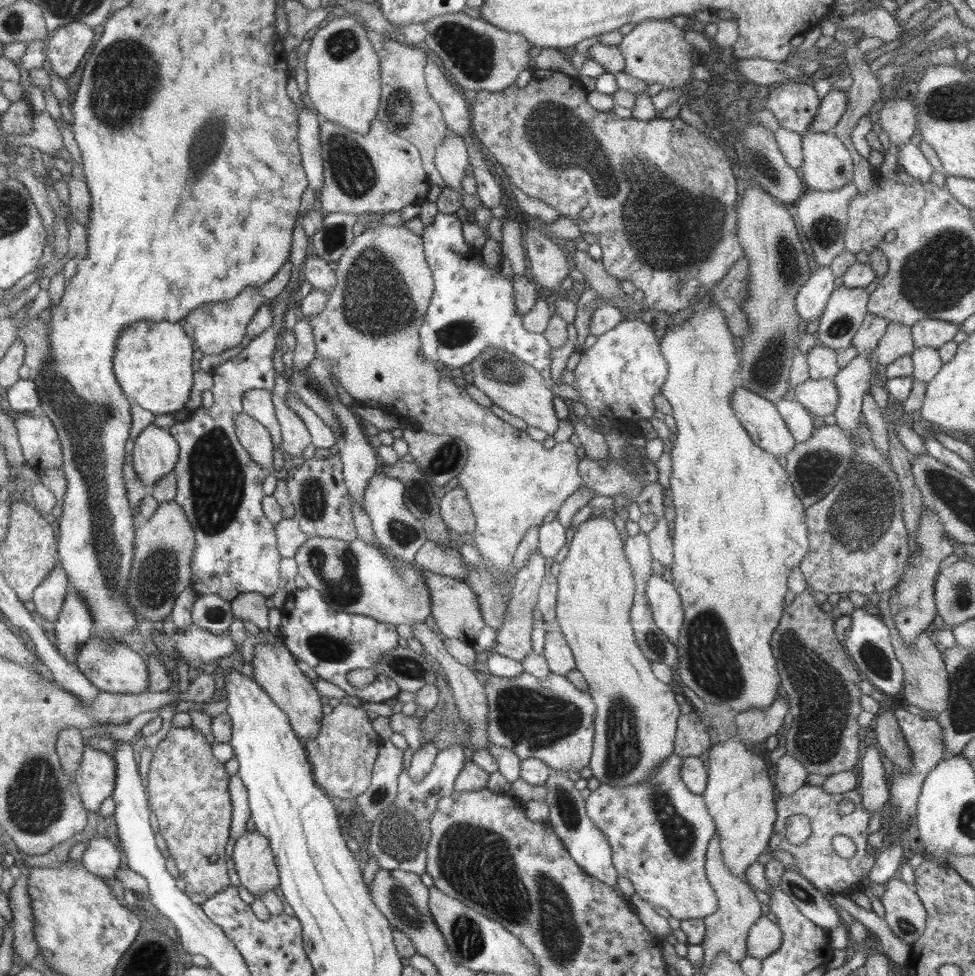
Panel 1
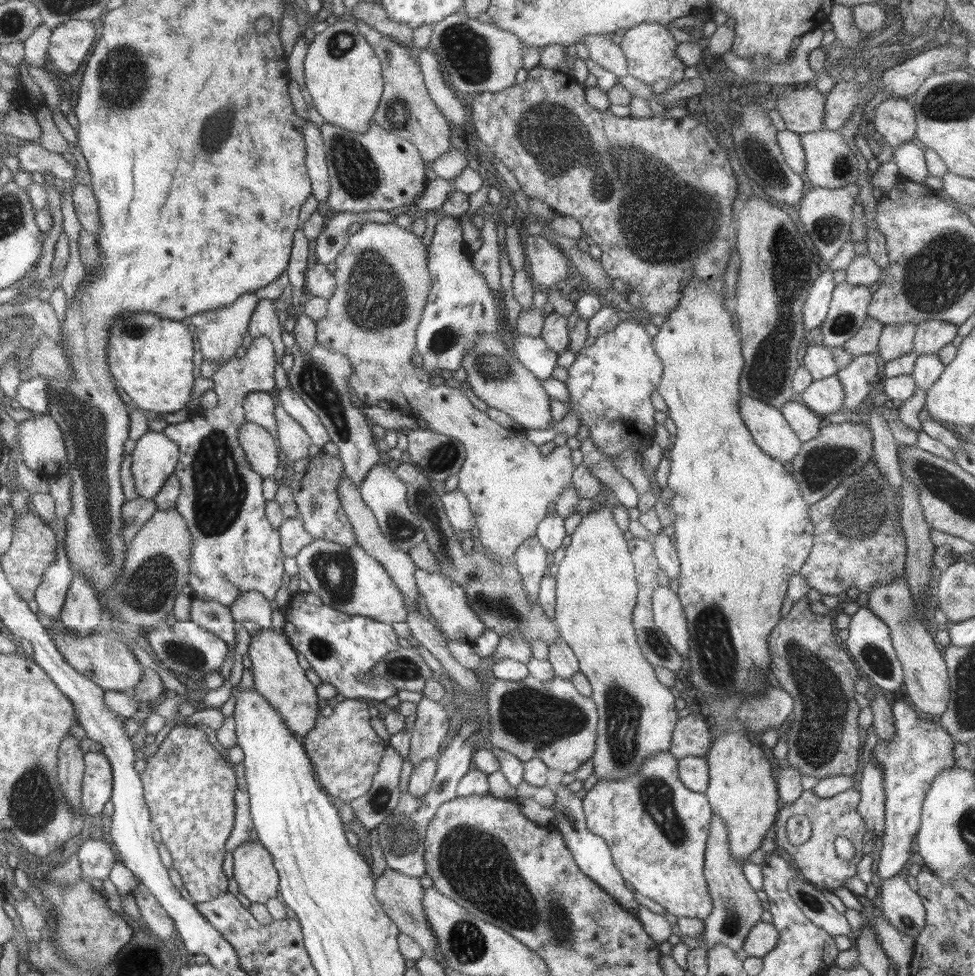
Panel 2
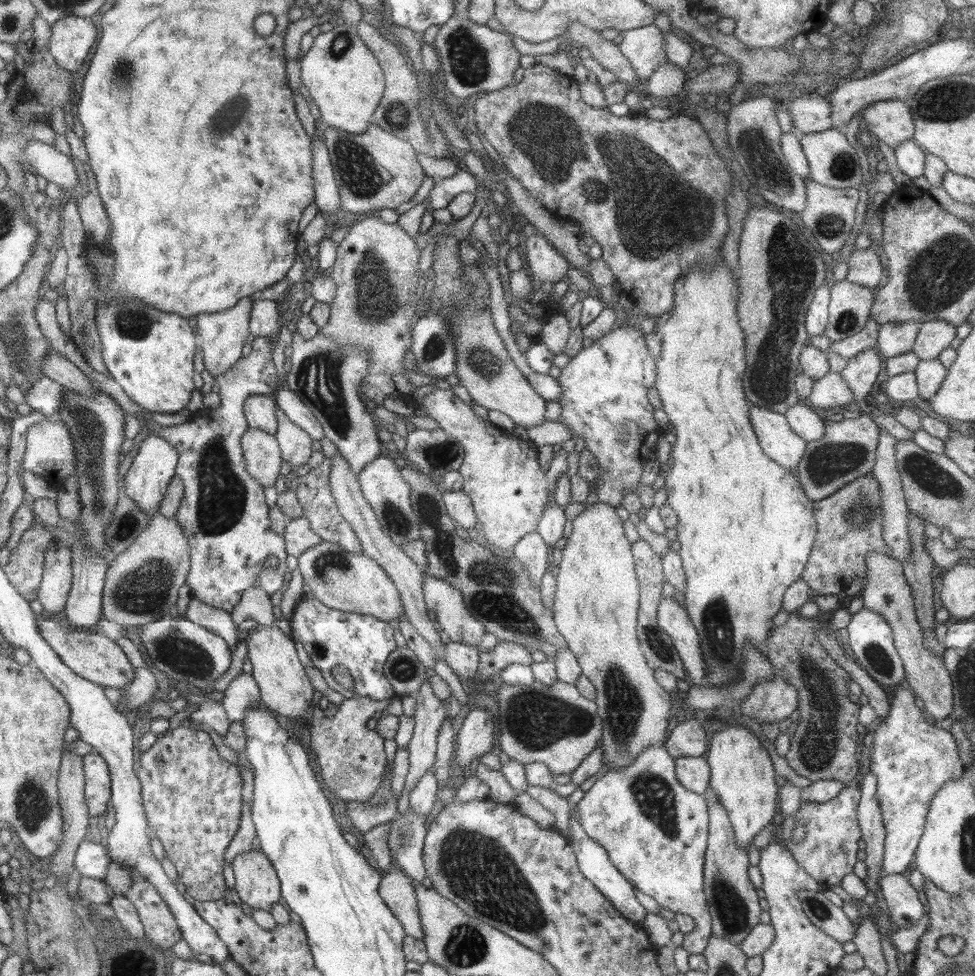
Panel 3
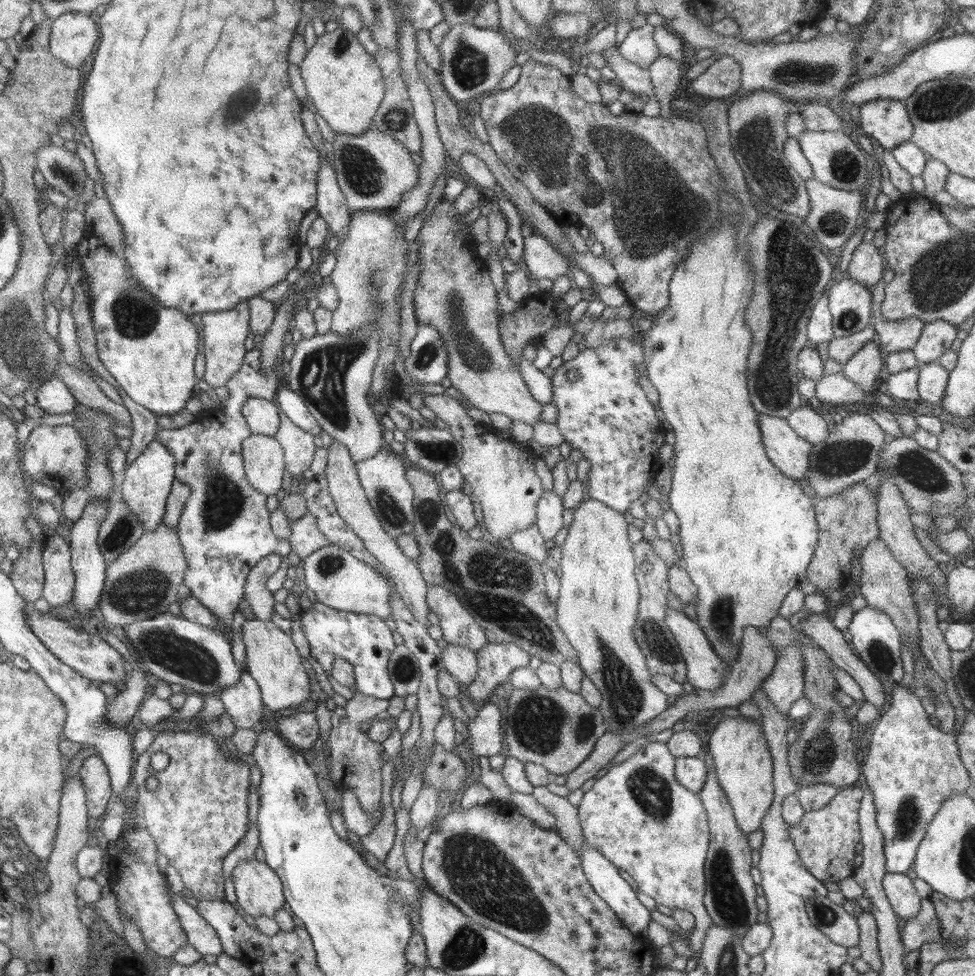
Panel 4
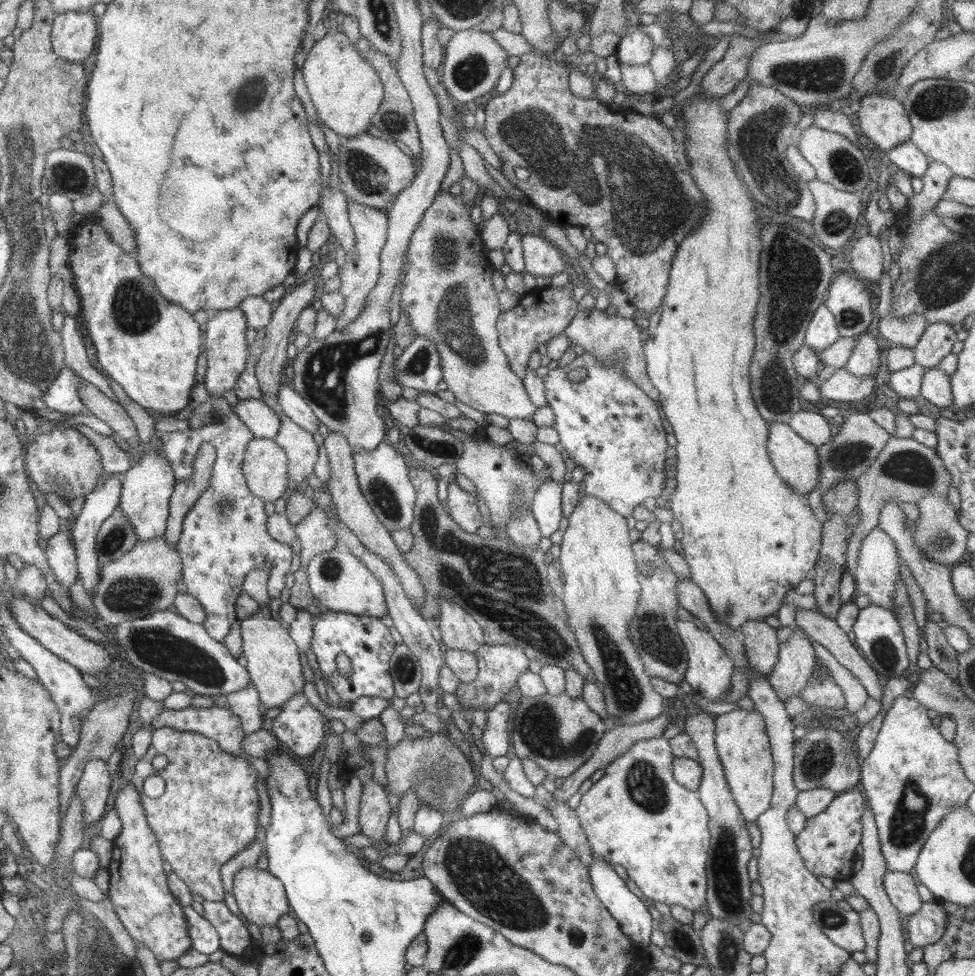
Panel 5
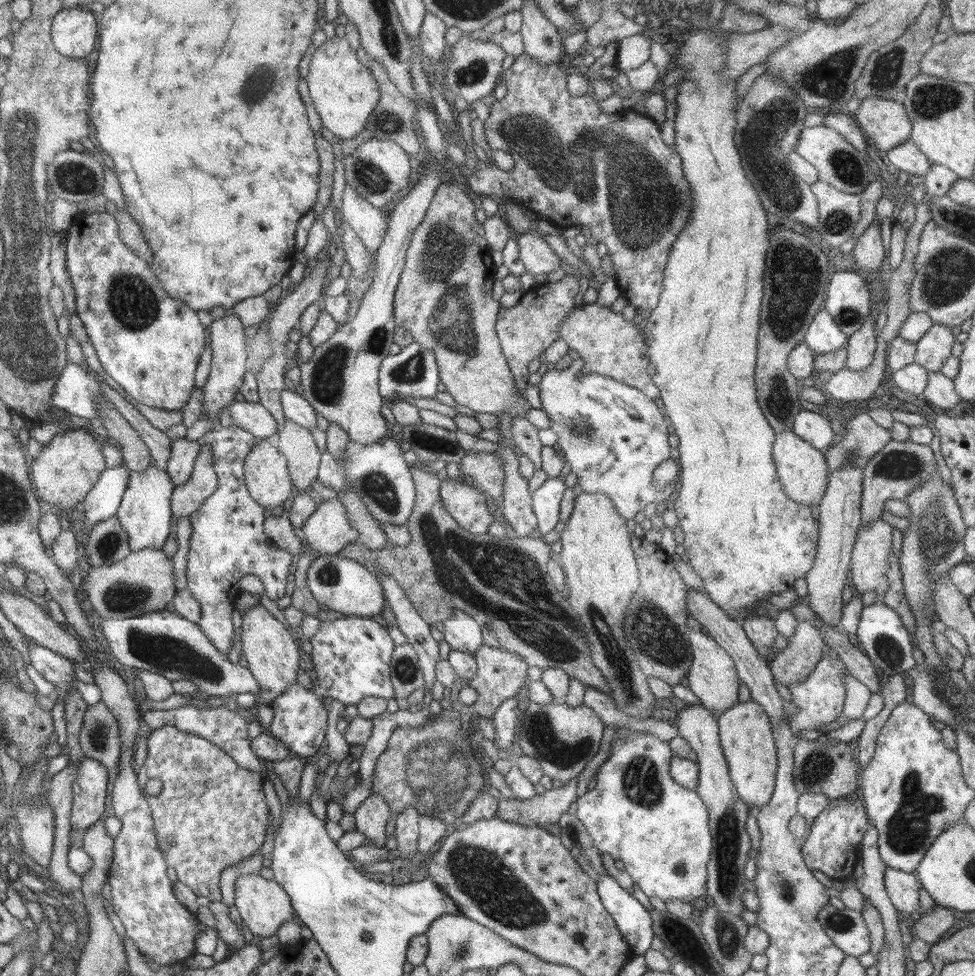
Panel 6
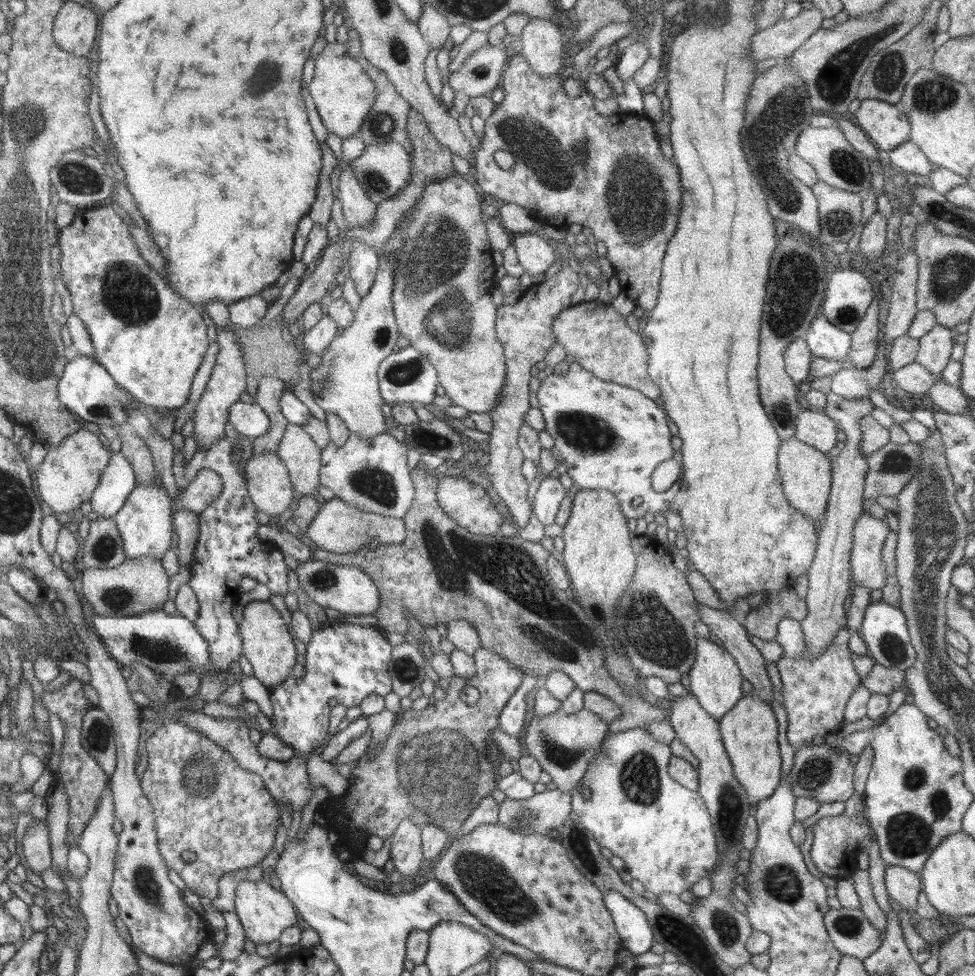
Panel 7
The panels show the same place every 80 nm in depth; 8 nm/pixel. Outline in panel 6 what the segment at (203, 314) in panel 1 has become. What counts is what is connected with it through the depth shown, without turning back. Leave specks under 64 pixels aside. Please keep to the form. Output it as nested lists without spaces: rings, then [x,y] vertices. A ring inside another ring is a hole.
[[[226,309],[226,314],[222,318],[214,319],[207,332],[210,333],[210,348],[212,349],[212,361],[209,377],[203,387],[203,412],[209,416],[209,420],[213,424],[218,424],[220,427],[220,413],[223,408],[229,406],[234,401],[234,394],[239,392],[239,388],[243,385],[244,375],[247,373],[247,344],[245,343],[245,327],[242,325],[241,318],[234,314],[230,309]]]

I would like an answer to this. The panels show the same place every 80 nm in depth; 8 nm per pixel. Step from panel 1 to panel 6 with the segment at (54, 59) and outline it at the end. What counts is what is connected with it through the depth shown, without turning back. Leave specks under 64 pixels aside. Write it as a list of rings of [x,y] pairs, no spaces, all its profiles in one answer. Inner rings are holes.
[[[64,7],[53,18],[51,41],[60,54],[85,59],[94,50],[98,29],[96,15],[87,8]]]

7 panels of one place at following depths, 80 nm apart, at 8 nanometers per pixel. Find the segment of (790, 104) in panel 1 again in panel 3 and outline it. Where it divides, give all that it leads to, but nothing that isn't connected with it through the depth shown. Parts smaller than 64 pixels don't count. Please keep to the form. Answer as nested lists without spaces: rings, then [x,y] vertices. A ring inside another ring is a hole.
[[[819,92],[805,94],[790,103],[786,112],[790,115],[797,134],[832,129],[830,103],[821,95]]]

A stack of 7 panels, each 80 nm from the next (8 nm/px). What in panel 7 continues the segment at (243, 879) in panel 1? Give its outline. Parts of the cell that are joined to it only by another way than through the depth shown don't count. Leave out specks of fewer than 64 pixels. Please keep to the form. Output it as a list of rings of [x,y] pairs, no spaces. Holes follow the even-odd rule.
[[[267,879],[254,882],[243,880],[236,886],[235,912],[244,928],[245,938],[254,944],[266,944],[278,940],[284,930],[297,924],[298,916],[295,906],[281,891],[274,889]]]

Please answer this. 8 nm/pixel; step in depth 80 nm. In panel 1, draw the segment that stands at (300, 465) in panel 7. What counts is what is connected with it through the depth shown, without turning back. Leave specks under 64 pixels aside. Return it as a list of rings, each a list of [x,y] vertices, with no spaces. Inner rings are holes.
[[[271,393],[275,413],[281,426],[281,444],[283,452],[288,452],[292,456],[300,456],[311,443],[311,434],[308,432],[304,421],[288,408],[285,399]]]

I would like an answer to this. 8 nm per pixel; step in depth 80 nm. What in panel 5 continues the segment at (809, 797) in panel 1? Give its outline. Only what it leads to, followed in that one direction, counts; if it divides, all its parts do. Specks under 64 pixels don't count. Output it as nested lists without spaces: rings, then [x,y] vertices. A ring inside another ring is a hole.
[[[846,790],[836,795],[824,811],[807,819],[806,826],[795,835],[795,843],[810,872],[834,881],[849,880],[854,873],[852,863],[857,856],[856,846],[861,843],[861,819],[866,806],[866,797],[860,792]]]

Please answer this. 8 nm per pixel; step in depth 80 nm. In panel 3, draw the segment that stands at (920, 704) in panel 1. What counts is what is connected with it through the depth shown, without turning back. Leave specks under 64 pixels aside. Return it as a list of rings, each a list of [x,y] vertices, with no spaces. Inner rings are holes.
[[[870,553],[866,558],[866,567],[868,574],[865,576],[864,588],[861,590],[863,608],[883,616],[891,626],[894,646],[903,663],[906,679],[904,684],[915,697],[918,696],[924,701],[924,713],[931,720],[938,722],[948,718],[953,709],[952,678],[946,669],[943,656],[937,656],[925,647],[923,628],[917,621],[910,586],[902,572],[902,565],[884,554]]]

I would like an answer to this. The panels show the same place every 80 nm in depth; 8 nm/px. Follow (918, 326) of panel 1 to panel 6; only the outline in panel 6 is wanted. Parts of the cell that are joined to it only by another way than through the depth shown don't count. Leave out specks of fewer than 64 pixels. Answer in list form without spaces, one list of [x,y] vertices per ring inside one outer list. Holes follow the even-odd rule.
[[[933,324],[915,344],[915,363],[929,372],[938,372],[951,355],[950,351],[955,341],[956,336],[950,328],[943,324]]]

